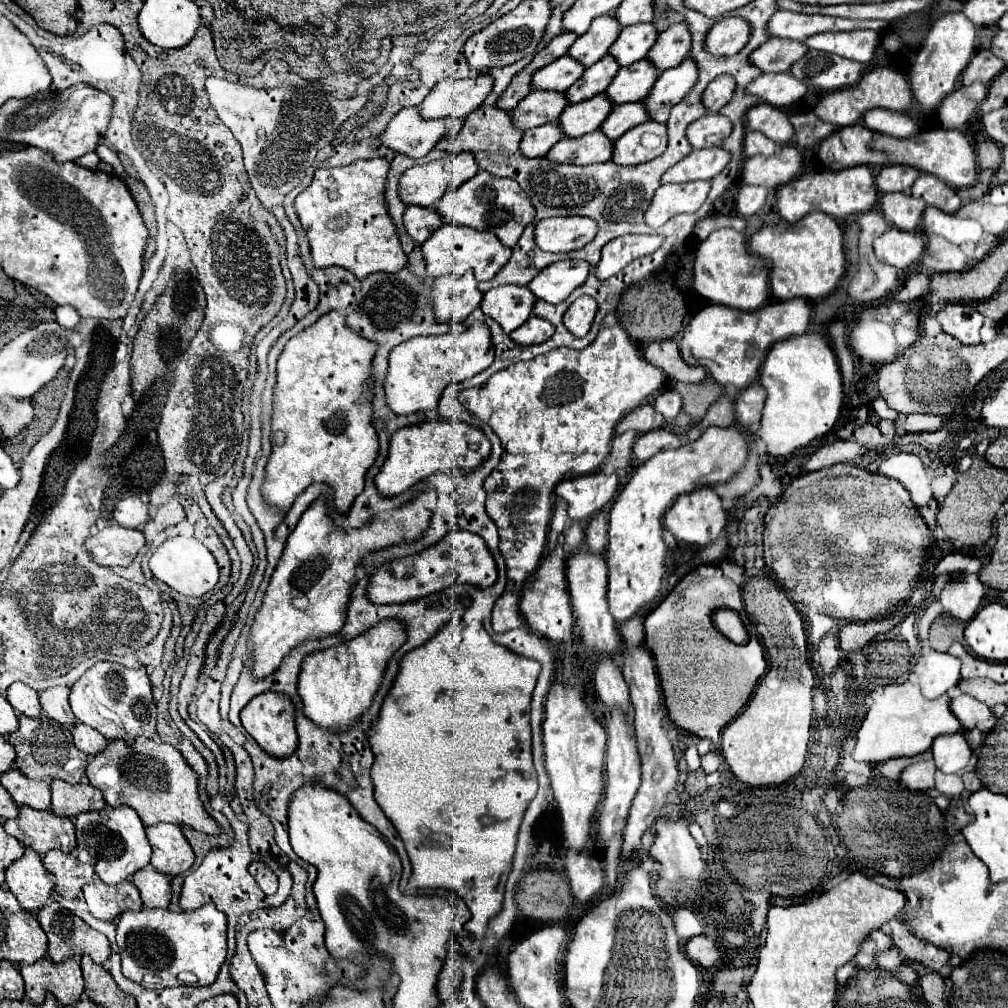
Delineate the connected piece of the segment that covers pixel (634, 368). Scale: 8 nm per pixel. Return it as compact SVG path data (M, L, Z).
M606 315L598 331L598 337L594 339L594 343L590 343L590 347L582 351L554 349L546 355L516 363L510 369L494 373L482 387L464 389L460 393L460 403L464 403L464 407L474 417L492 427L492 431L500 437L504 449L500 463L484 483L484 489L488 493L486 513L498 525L500 531L498 547L508 567L506 591L500 595L492 611L492 629L496 633L506 633L522 625L522 615L518 609L522 585L528 579L528 575L532 575L538 569L542 559L552 515L554 485L568 477L574 477L576 473L592 475L600 471L604 459L610 455L614 425L626 413L634 411L652 395L656 395L664 383L666 383L664 371L642 359L626 331L618 325L616 317Z

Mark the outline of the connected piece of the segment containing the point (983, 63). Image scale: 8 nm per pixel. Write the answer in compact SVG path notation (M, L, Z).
M978 51L972 61L966 65L964 73L962 73L962 85L972 85L974 81L980 83L990 83L996 75L1000 75L1000 71L1004 69L1004 61L994 57L990 51Z

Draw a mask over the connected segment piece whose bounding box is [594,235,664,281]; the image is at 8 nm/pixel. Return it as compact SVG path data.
M622 235L602 247L602 257L594 269L598 279L608 279L616 275L628 263L654 253L662 245L660 235Z

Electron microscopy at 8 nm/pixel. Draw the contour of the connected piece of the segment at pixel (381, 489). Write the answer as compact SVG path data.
M426 421L420 425L410 425L398 429L390 437L390 451L374 479L374 485L382 497L396 497L408 491L418 481L438 473L452 471L454 467L472 473L490 457L490 441L482 435L480 429L468 427L464 423L446 423L446 421Z

